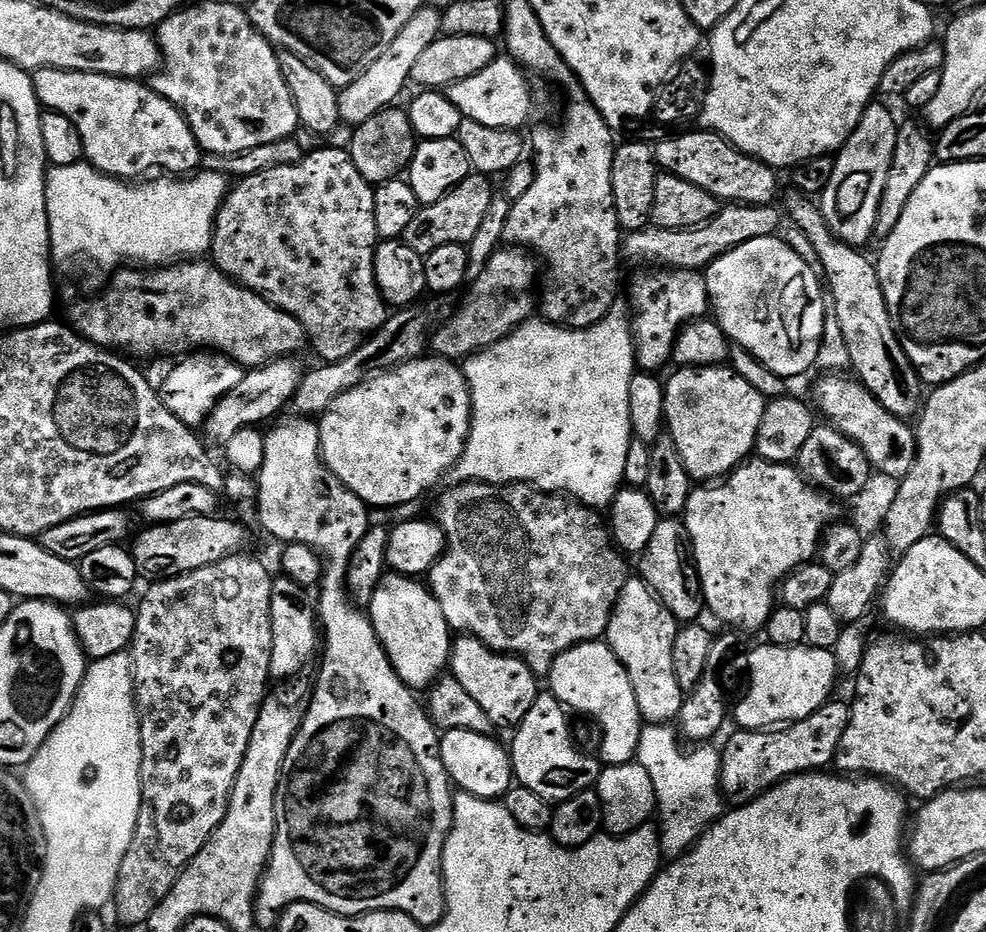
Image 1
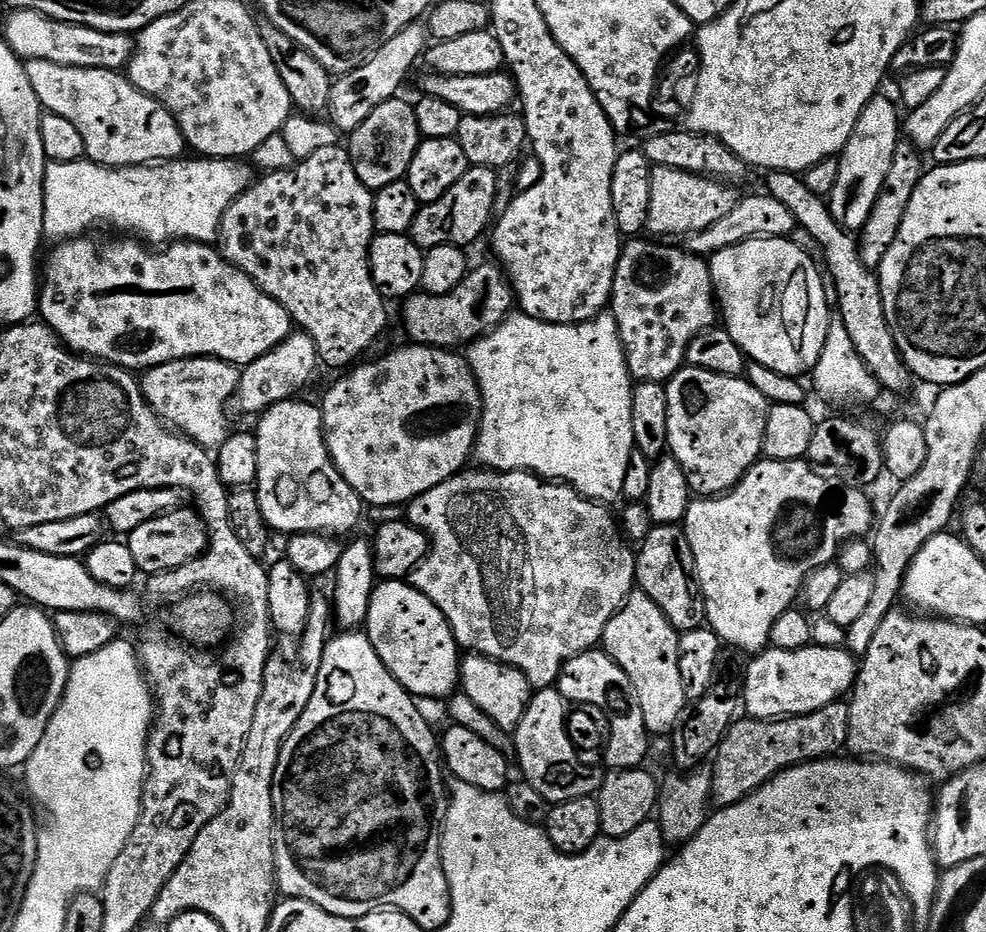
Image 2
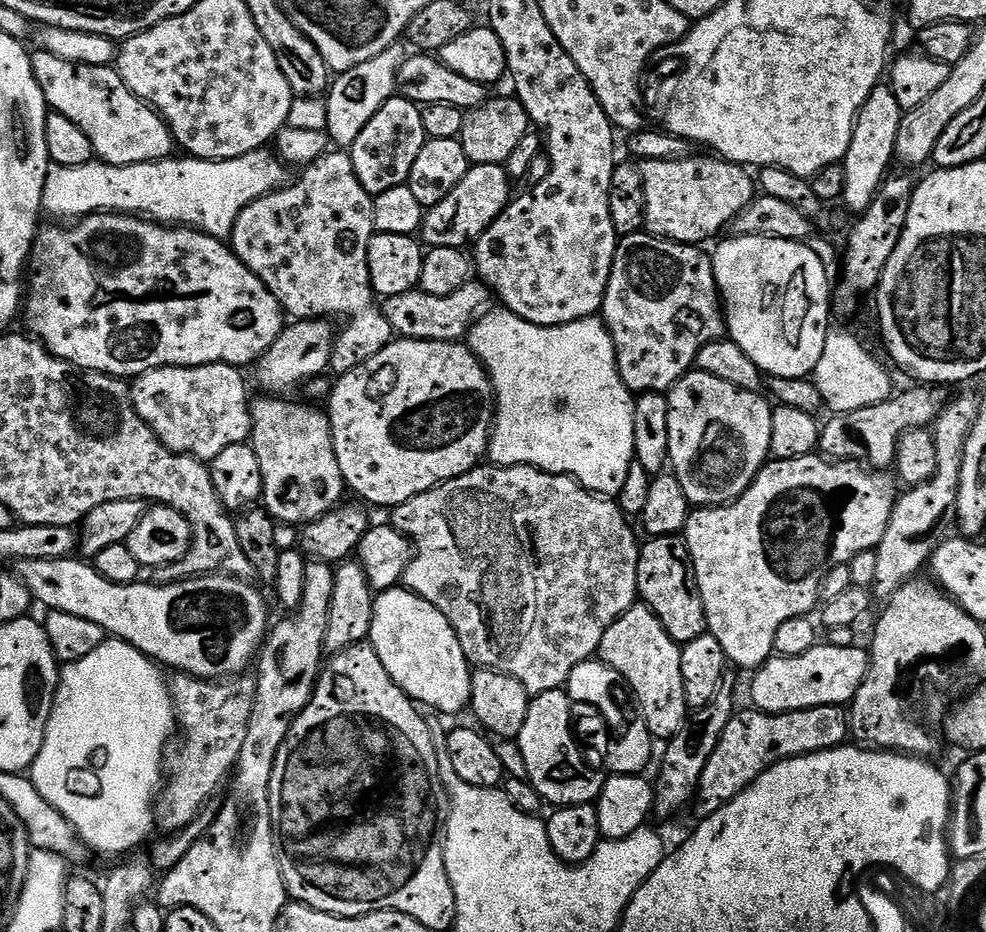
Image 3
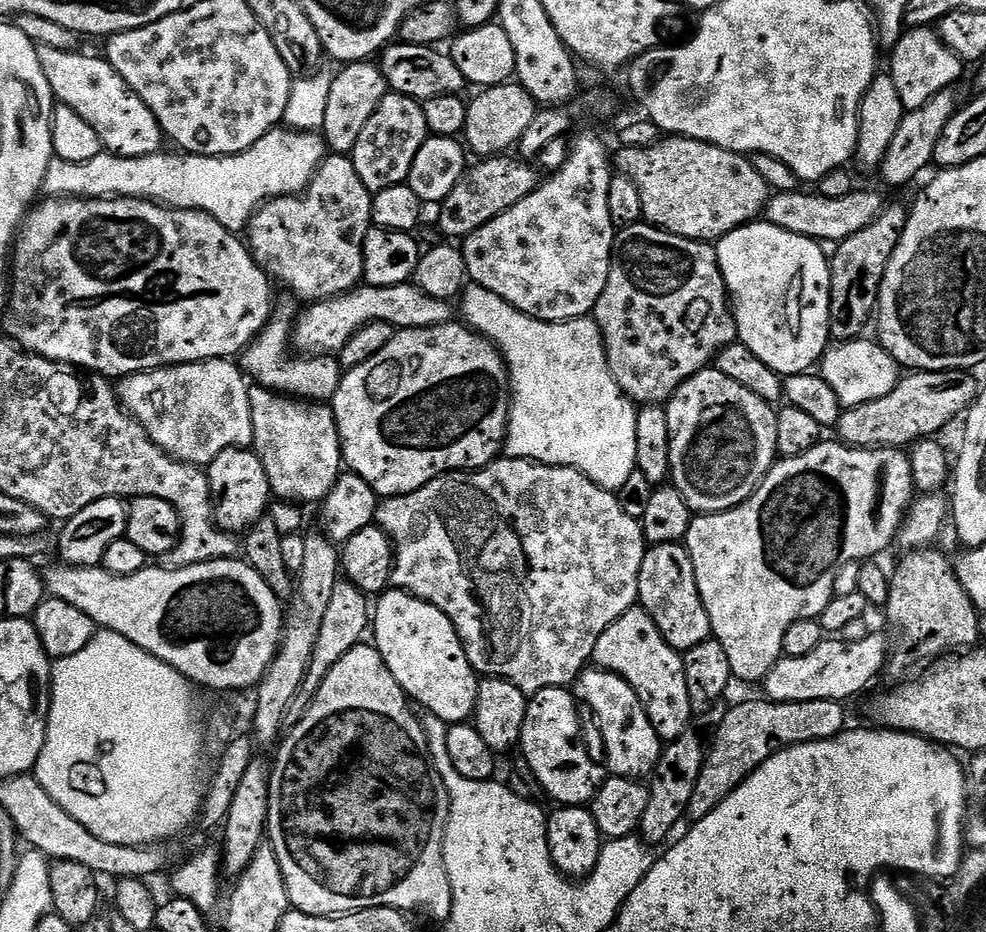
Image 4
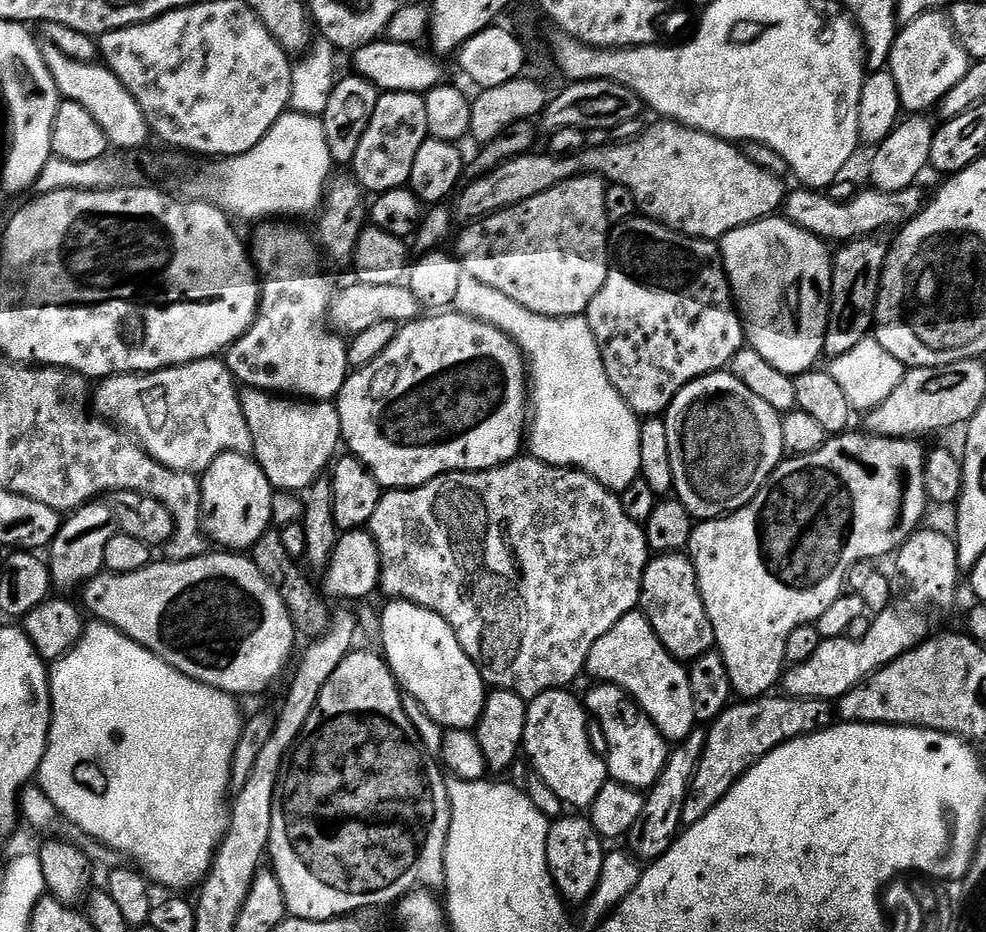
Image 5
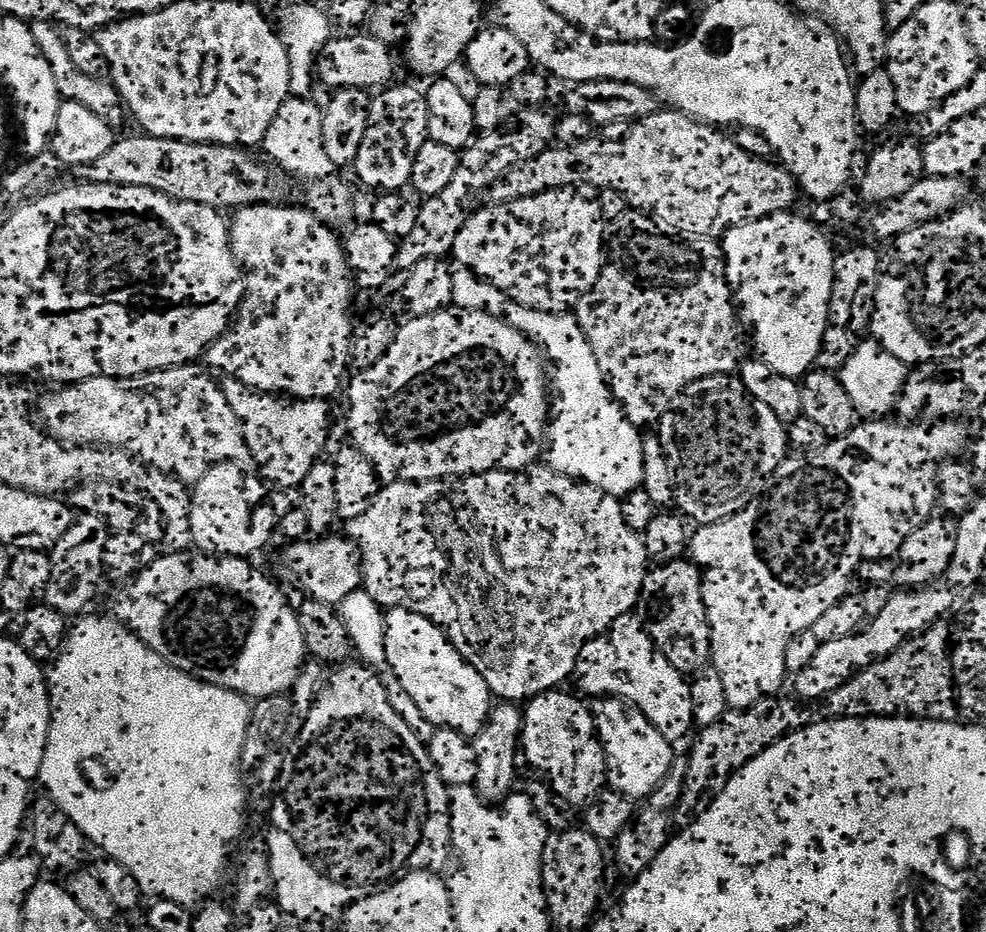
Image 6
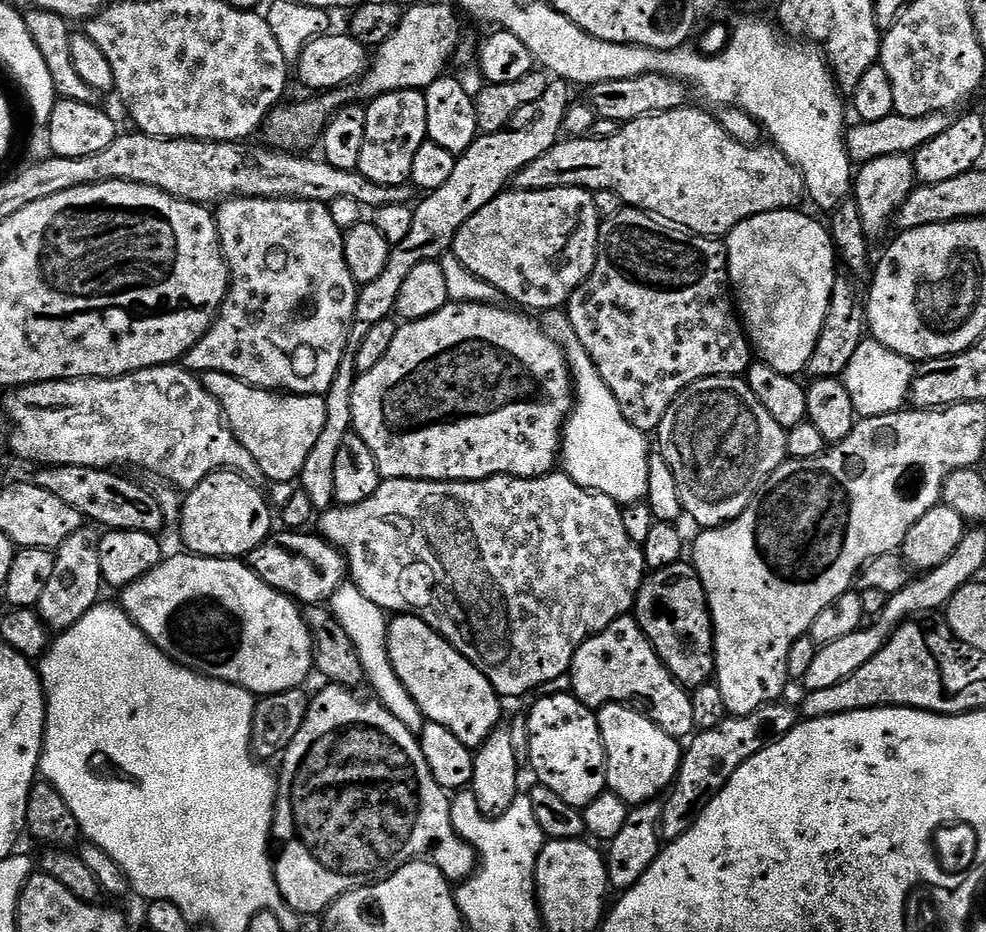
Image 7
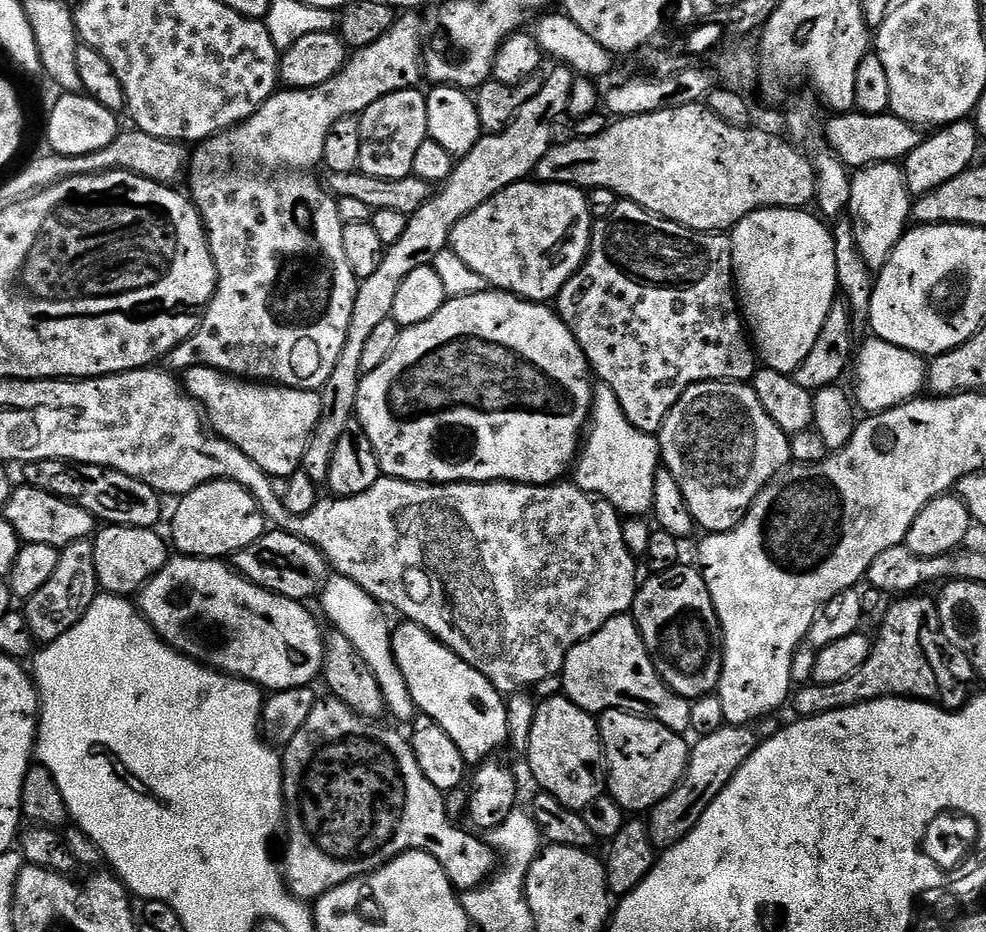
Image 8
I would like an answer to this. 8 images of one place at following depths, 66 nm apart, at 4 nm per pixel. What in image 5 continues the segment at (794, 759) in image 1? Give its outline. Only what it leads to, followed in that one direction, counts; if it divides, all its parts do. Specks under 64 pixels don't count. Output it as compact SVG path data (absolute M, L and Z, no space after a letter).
M769 694L759 698L748 698L733 703L724 709L717 720L707 729L708 737L698 762L698 770L688 787L686 802L682 806L682 825L702 822L718 802L736 783L743 778L748 769L753 768L766 754L770 754L787 740L799 736L809 736L830 728L834 723L834 708L827 700L802 698L787 694Z

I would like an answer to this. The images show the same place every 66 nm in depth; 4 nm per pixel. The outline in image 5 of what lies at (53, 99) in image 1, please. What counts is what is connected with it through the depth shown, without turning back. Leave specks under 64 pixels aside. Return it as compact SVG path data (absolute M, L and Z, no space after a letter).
M41 43L40 53L61 97L82 106L82 110L86 110L86 114L90 114L90 118L102 126L113 149L140 148L147 142L150 129L142 114L142 106L134 102L130 90L126 90L126 86L122 86L122 82L118 82L116 75L108 71L107 67L74 62L74 58L66 58L66 54L62 54L62 50L53 44Z

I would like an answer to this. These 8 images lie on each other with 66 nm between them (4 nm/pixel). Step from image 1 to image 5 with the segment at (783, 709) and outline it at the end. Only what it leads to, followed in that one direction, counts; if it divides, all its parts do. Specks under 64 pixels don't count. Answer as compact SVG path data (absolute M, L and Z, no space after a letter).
M889 610L886 612L875 613L870 630L867 631L866 638L858 641L852 641L849 638L841 638L838 640L821 640L818 650L814 650L814 658L806 658L806 662L791 665L783 673L782 688L789 696L797 696L802 698L818 698L819 700L827 700L835 702L839 700L842 694L846 694L854 686L861 684L866 677L874 674L882 666L886 666L890 662L894 662L904 652L909 652L912 648L919 646L923 640L927 640L930 635L930 629L920 616L915 616L915 611L904 610L908 612L895 612Z

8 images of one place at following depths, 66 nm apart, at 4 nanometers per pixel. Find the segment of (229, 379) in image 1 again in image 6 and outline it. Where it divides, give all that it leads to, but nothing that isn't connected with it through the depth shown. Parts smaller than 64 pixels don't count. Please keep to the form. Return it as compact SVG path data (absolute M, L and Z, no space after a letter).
M181 366L178 368L166 368L163 372L148 372L144 376L135 376L134 378L106 378L99 376L98 378L90 378L84 380L81 384L69 384L61 387L56 392L48 392L44 397L38 400L38 416L42 421L43 427L48 435L53 436L55 440L59 440L68 446L107 446L117 450L129 452L135 456L141 464L156 468L160 472L170 474L174 478L178 478L182 483L194 486L202 479L204 475L215 464L237 464L242 469L248 470L253 467L252 455L250 454L250 446L246 446L246 438L240 419L234 414L234 410L230 410L230 402L226 402L226 394L224 393L221 381L207 367L204 366Z

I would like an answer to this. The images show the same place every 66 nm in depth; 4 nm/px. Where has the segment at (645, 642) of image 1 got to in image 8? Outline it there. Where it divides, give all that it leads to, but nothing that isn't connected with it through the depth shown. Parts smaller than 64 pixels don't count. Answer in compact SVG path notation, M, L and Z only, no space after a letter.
M631 615L610 618L602 630L578 642L564 663L563 680L563 695L587 712L599 714L613 708L657 720L671 732L684 734L690 729L691 703L664 685Z

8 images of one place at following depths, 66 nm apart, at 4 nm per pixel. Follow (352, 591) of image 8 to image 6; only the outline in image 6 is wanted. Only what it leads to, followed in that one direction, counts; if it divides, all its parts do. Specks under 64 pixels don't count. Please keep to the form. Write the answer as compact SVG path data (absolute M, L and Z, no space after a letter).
M361 590L350 594L350 598L346 598L341 602L338 605L338 611L341 620L344 621L348 628L355 655L376 671L376 675L380 677L380 681L384 683L385 688L388 690L390 706L394 706L394 711L398 713L398 718L402 718L402 722L406 722L406 726L410 726L410 730L414 730L414 734L418 739L427 742L432 737L434 726L425 718L422 710L418 710L418 706L414 703L414 698L410 698L410 694L406 694L406 690L402 690L402 686L396 680L396 675L389 669L388 659L386 658L384 612L380 605L374 602L374 598L370 598L368 592Z

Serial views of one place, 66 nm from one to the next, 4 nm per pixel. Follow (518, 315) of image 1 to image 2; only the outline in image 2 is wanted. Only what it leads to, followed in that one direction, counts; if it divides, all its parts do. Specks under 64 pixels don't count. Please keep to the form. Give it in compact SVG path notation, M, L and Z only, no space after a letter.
M489 262L481 268L473 267L468 277L457 288L450 290L450 294L431 296L421 290L407 297L402 307L404 328L412 344L460 350L480 336L493 332L503 320L508 319L514 308L514 293L508 277L495 263Z

